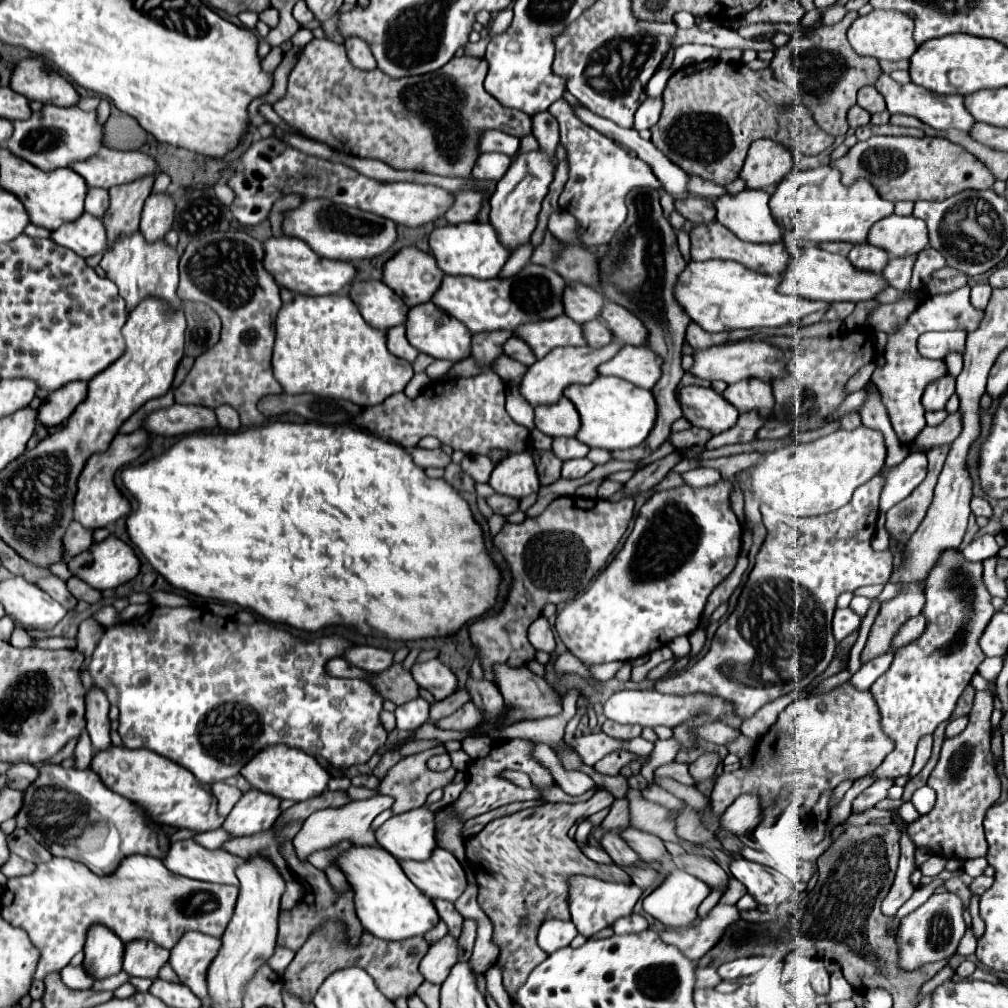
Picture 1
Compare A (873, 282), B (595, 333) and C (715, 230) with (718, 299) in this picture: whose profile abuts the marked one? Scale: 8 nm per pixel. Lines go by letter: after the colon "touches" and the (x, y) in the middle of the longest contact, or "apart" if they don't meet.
A: touches (798, 294)
B: apart
C: touches (740, 263)

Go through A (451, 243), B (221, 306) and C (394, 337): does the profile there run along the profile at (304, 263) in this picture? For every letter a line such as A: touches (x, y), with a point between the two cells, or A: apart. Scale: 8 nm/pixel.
A: apart
B: touches (266, 268)
C: apart

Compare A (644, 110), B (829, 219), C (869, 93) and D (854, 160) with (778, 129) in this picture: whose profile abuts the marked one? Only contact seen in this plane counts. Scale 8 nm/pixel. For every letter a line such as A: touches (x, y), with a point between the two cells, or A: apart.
A: touches (660, 112)
B: apart
C: apart
D: apart

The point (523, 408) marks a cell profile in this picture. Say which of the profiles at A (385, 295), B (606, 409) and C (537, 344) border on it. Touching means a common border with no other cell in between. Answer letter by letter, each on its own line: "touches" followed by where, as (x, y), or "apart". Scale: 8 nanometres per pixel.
A: apart
B: apart
C: apart

